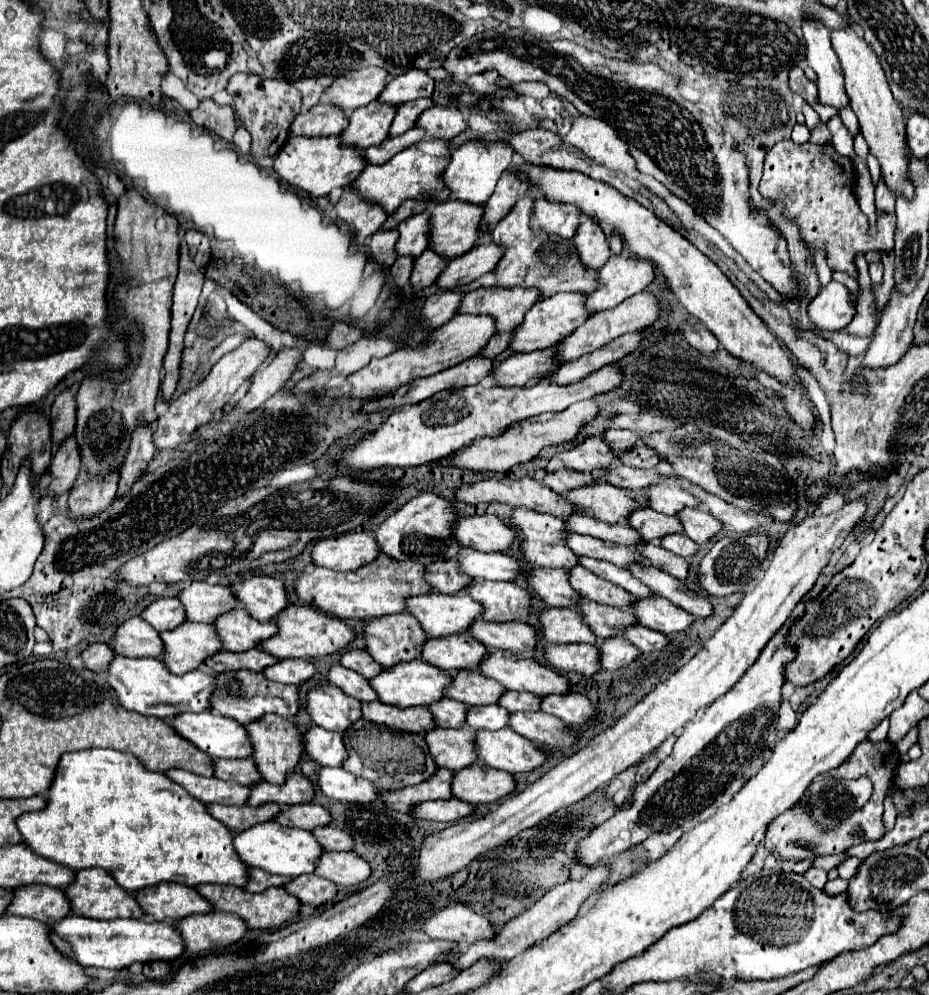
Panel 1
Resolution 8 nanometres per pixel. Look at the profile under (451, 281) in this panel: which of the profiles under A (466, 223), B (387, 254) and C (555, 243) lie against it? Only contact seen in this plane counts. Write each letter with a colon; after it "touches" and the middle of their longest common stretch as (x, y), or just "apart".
A: touches (466, 251)
B: apart
C: touches (501, 256)

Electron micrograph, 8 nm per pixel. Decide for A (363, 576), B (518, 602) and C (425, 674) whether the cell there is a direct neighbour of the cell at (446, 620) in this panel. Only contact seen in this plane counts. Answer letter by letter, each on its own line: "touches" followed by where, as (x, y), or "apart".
A: touches (416, 595)
B: touches (477, 601)
C: apart

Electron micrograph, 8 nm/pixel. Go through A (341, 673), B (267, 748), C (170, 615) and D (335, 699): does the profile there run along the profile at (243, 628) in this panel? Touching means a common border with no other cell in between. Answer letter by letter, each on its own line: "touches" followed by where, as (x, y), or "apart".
A: apart
B: apart
C: apart
D: apart

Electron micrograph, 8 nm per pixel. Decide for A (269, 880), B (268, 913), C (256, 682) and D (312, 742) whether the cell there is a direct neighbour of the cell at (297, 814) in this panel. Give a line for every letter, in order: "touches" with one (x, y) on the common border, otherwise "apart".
A: apart
B: apart
C: apart
D: apart

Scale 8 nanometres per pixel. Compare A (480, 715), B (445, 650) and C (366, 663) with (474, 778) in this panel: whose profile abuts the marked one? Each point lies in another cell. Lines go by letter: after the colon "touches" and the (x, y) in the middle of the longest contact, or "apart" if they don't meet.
A: apart
B: apart
C: apart

